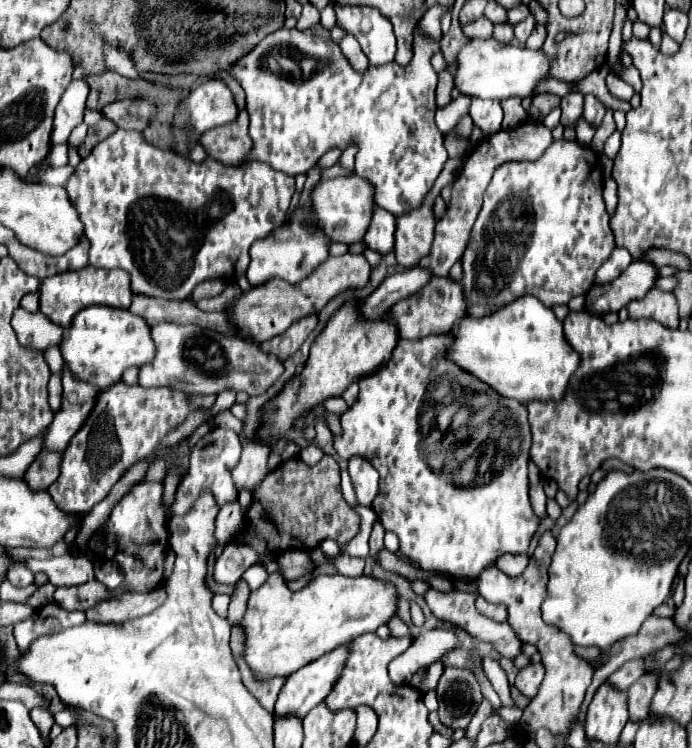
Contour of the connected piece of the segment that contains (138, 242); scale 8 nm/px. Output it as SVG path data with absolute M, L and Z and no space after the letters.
M117 129L75 167L75 175L65 189L91 241L91 265L127 271L137 293L179 301L189 299L191 291L203 281L235 281L245 275L251 243L273 231L269 229L271 221L283 223L281 219L285 219L295 193L295 181L261 161L229 167L207 157L203 163L195 163L175 151L147 143L141 131Z

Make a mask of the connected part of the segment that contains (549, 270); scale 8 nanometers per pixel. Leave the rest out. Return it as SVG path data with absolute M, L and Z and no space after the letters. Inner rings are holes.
M553 141L537 161L501 163L485 191L483 207L463 257L461 285L467 313L479 319L481 315L489 315L491 307L505 307L525 293L535 295L545 307L569 303L569 299L585 295L595 281L597 267L601 267L615 249L601 191L603 173L599 155L573 141ZM507 205L511 213L509 219L503 219L503 207Z

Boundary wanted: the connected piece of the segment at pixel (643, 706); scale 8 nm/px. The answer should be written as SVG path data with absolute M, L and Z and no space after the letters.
M643 675L639 681L629 687L629 717L631 719L647 719L649 701L657 689L657 679L653 675Z

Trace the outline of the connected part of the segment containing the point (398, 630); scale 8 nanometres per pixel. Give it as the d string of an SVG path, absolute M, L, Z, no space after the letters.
M397 616L389 620L391 635L411 635L409 627Z

